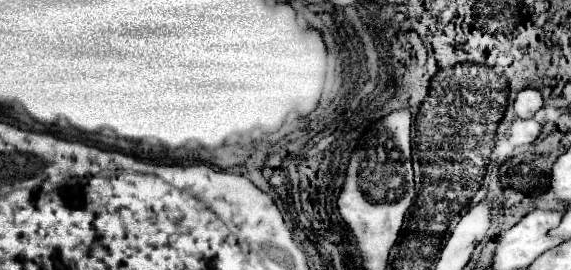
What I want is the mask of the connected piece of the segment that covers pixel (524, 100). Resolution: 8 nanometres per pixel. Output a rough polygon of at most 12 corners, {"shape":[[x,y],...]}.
{"shape":[[536,89],[520,91],[514,111],[522,119],[544,107]]}

